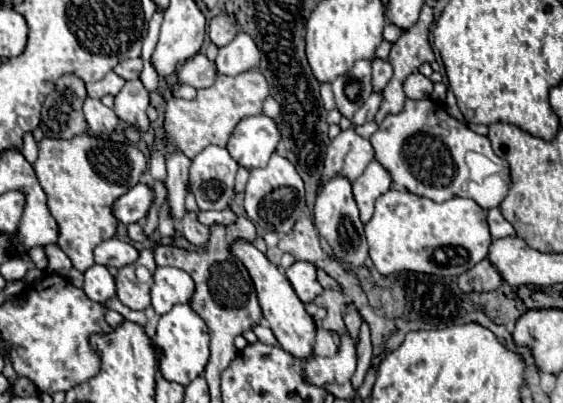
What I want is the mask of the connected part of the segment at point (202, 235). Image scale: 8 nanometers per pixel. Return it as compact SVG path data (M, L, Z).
M187 213L183 219L181 219L181 227L183 227L183 235L189 243L197 245L197 247L205 247L207 241L209 241L209 233L211 229L207 225L201 225L197 221L197 215L195 213Z

